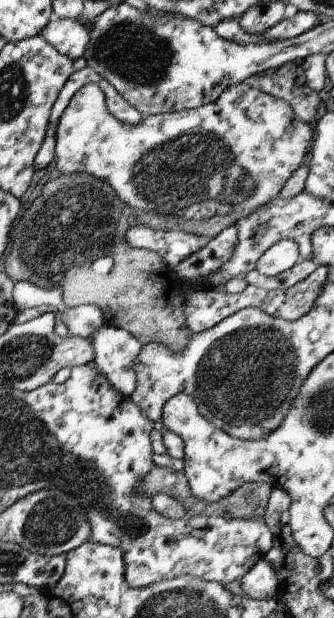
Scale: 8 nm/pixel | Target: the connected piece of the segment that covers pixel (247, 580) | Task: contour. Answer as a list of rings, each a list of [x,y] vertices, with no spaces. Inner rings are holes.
[[[265,558],[255,563],[245,575],[239,579],[239,586],[245,597],[265,600],[279,596],[279,582],[275,571]]]

